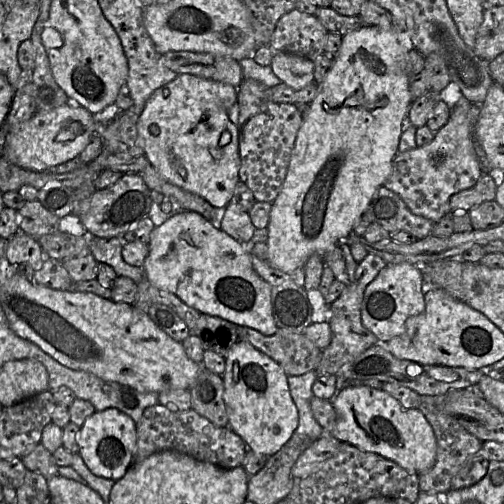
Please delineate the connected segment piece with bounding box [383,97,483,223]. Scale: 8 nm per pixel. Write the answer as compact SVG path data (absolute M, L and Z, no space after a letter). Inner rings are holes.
M462 97L452 108L448 122L435 133L431 142L398 153L383 184L383 187L397 194L413 214L427 218L433 223L451 215L451 196L474 186L483 174L476 154L474 128L469 120L472 105Z

